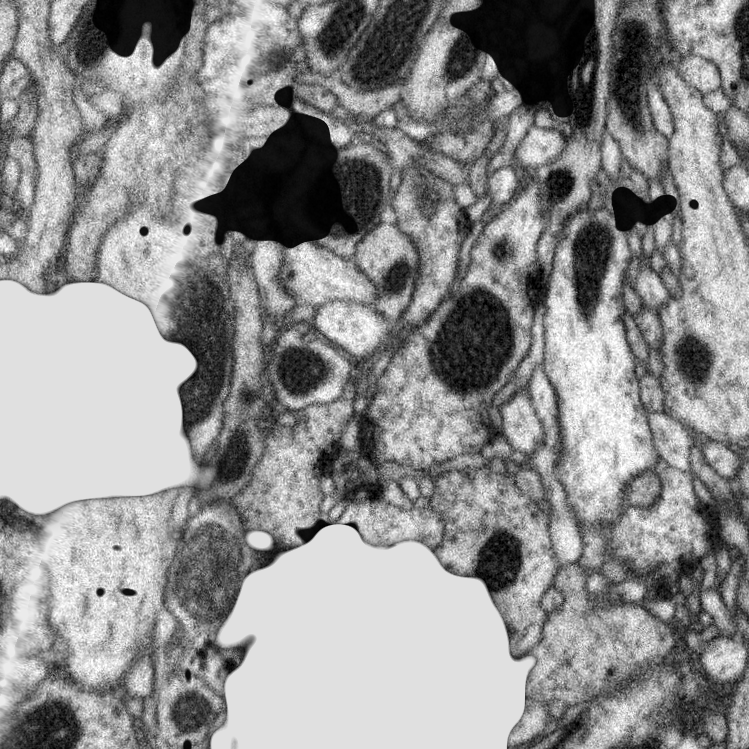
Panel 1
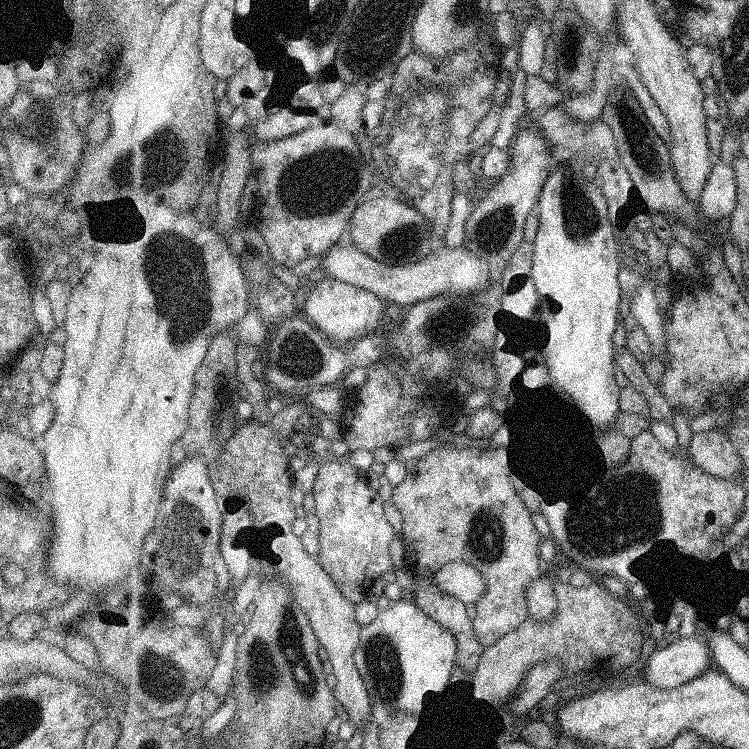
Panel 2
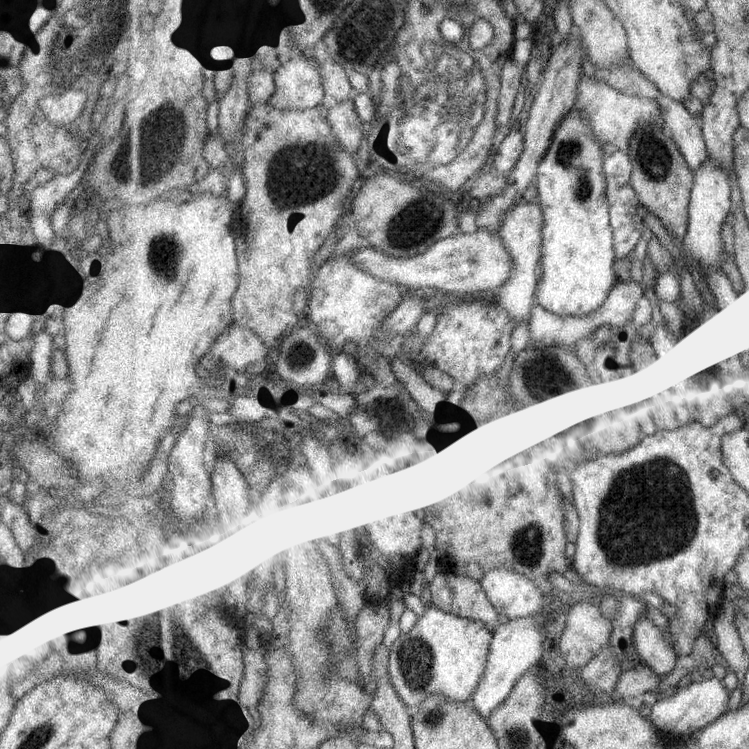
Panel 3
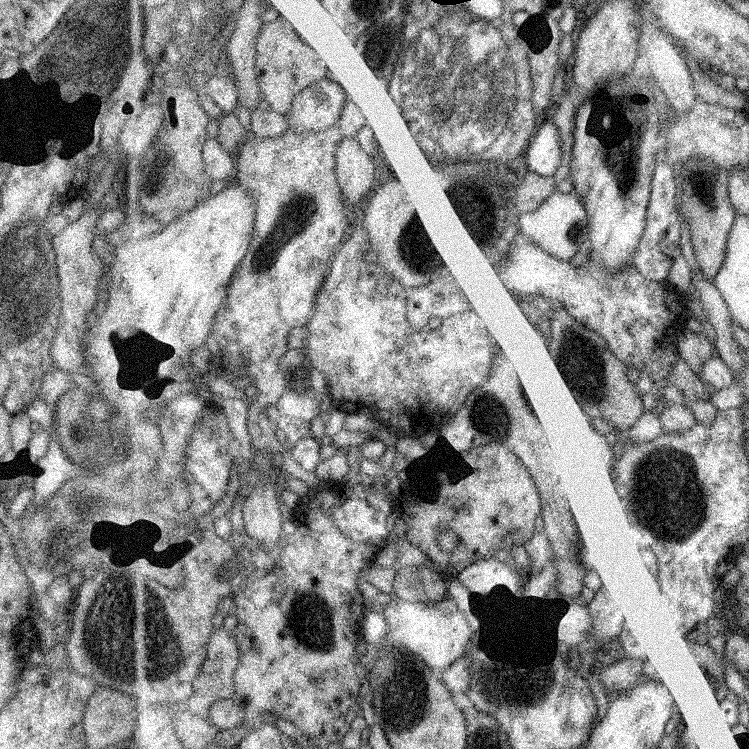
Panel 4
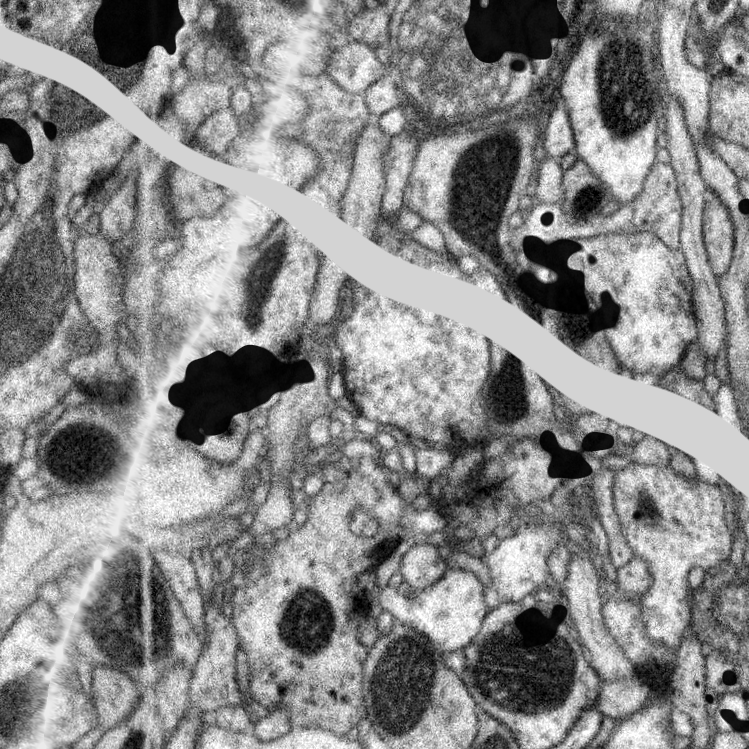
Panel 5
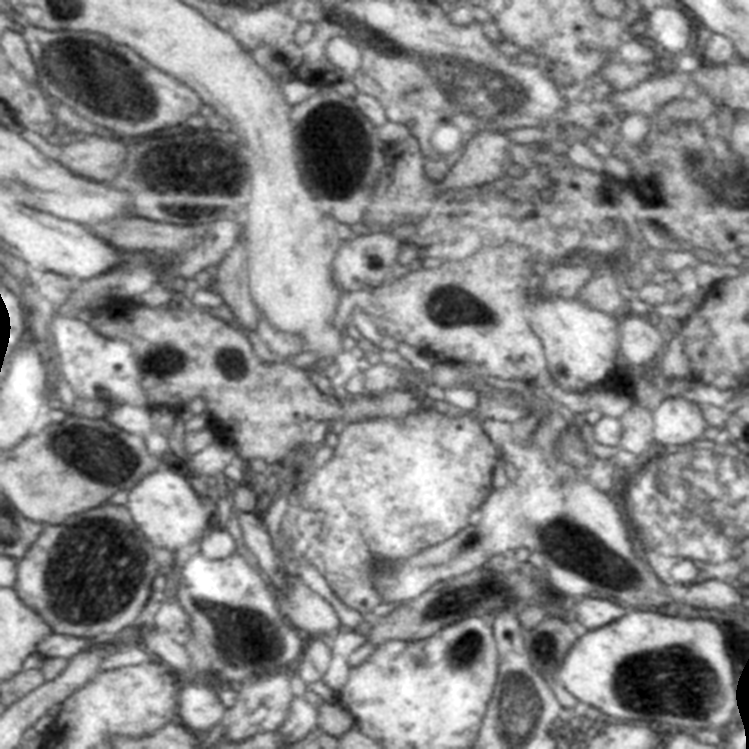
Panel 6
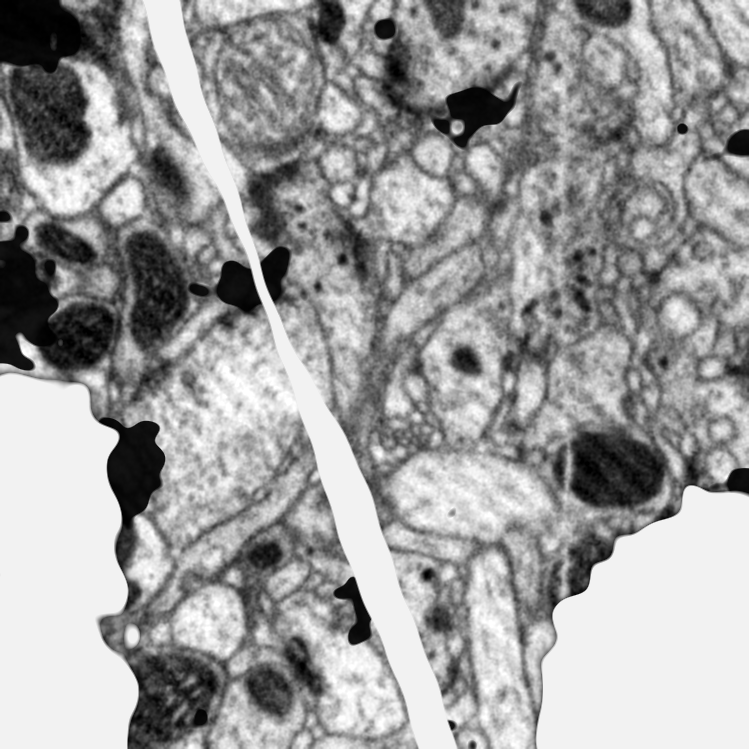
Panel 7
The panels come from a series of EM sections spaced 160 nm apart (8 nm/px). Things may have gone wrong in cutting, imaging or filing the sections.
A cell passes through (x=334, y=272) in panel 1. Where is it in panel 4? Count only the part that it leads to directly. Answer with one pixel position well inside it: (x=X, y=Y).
(x=640, y=318)

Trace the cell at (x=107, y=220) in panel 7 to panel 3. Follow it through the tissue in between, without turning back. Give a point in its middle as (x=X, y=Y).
(x=511, y=151)

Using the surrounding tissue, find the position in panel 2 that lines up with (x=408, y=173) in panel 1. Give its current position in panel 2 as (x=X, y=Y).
(x=392, y=156)

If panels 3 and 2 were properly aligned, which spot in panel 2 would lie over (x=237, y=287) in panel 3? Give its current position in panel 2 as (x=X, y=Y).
(x=238, y=294)

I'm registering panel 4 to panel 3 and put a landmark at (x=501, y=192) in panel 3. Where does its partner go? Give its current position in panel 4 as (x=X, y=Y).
(x=530, y=194)

